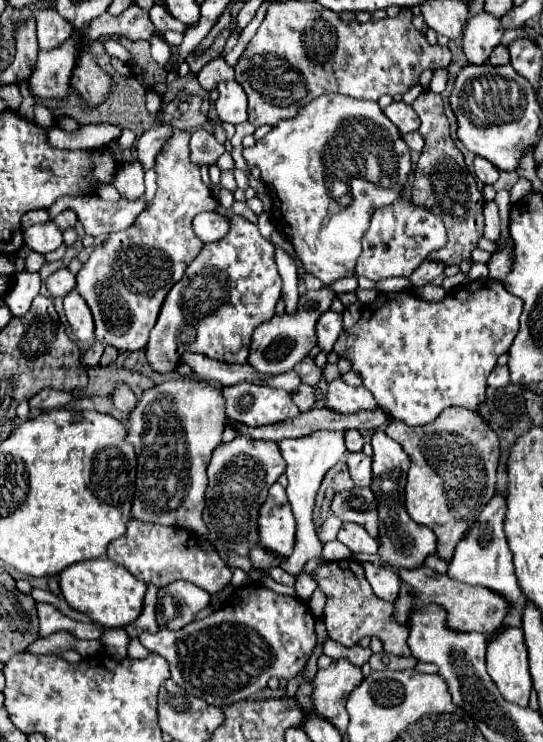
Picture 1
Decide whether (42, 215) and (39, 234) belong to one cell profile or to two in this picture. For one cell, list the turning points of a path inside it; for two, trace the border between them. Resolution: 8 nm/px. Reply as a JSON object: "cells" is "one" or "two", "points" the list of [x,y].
{"cells":"two","points":[[23,231],[27,230],[28,227],[32,227],[32,225],[45,224],[52,221]]}

